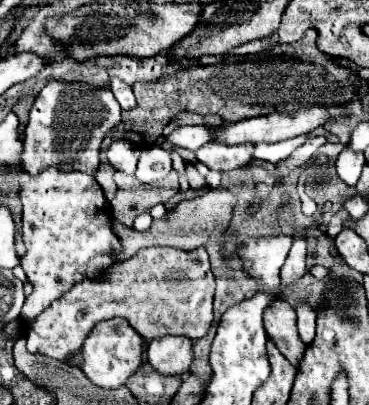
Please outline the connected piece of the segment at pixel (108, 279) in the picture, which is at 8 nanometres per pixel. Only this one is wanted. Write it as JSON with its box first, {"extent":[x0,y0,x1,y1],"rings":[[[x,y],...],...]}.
{"extent":[28,246,216,362],"rings":[[[168,246],[142,248],[136,256],[108,270],[100,280],[86,278],[54,300],[34,322],[28,324],[28,352],[66,362],[68,356],[80,352],[96,322],[114,316],[130,320],[130,326],[146,342],[164,334],[182,334],[198,340],[212,324],[214,288],[216,284],[204,248],[192,252]]]}

